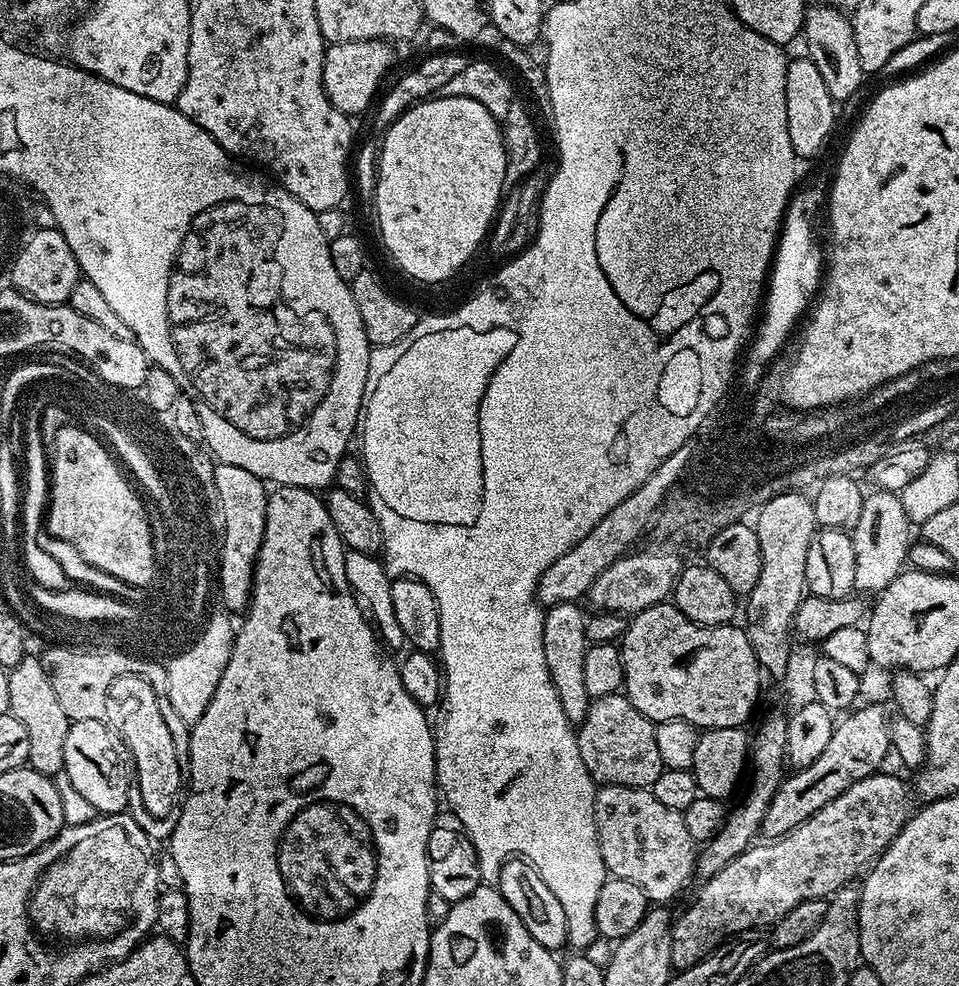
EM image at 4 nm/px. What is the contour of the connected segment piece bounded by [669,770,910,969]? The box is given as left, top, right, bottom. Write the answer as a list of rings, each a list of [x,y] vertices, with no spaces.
[[[876,770],[873,776],[861,775],[853,779],[832,800],[826,801],[821,808],[809,813],[800,824],[771,837],[766,844],[755,843],[711,873],[696,892],[684,913],[671,921],[669,937],[670,954],[677,969],[687,968],[699,960],[725,934],[731,933],[739,924],[752,924],[759,916],[784,916],[798,901],[812,897],[824,898],[833,890],[841,887],[844,880],[863,860],[871,861],[884,851],[897,836],[910,815],[908,792],[899,780],[900,776]]]

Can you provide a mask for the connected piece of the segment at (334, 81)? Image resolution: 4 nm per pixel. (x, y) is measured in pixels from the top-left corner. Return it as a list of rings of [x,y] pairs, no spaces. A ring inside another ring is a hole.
[[[387,40],[328,44],[324,49],[324,89],[332,107],[347,112],[352,118],[368,107],[371,109],[377,99],[376,87],[392,64],[392,48],[393,45]]]

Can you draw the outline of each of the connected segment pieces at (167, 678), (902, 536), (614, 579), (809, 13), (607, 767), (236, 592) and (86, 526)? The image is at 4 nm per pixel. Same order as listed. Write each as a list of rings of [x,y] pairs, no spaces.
[[[219,610],[207,617],[203,624],[204,633],[200,643],[190,645],[184,652],[167,661],[164,670],[163,695],[166,697],[167,707],[172,707],[171,715],[185,720],[188,726],[196,723],[196,719],[203,714],[206,706],[210,704],[214,690],[222,676],[222,670],[226,668],[226,662],[232,653],[232,641],[234,639],[234,624],[231,624],[229,613]]]
[[[872,490],[865,495],[861,513],[850,529],[854,546],[854,582],[861,593],[878,594],[905,567],[910,543],[908,527],[910,521],[897,493]]]
[[[639,550],[625,553],[591,584],[586,593],[597,611],[609,611],[617,614],[635,614],[642,609],[663,603],[672,593],[668,588],[672,574],[676,570],[676,560],[664,554],[641,554]]]
[[[831,2],[816,4],[813,8],[811,5],[804,13],[802,36],[808,39],[806,55],[814,62],[814,66],[818,66],[832,99],[837,102],[850,99],[866,80],[862,62],[858,62],[858,42],[854,42],[851,19]]]
[[[623,694],[595,697],[588,705],[588,713],[576,732],[578,754],[597,785],[620,784],[622,787],[651,789],[658,774],[664,771],[662,754],[658,754],[656,724],[645,718]]]
[[[217,463],[213,470],[213,482],[217,490],[218,516],[220,512],[220,524],[224,527],[224,537],[220,540],[220,596],[224,599],[223,607],[229,613],[243,613],[252,595],[252,570],[256,567],[256,555],[260,552],[260,543],[264,537],[270,492],[264,489],[267,488],[265,481],[250,474],[250,470],[242,470],[242,466]]]
[[[67,426],[59,430],[56,443],[50,448],[50,503],[46,508],[47,531],[70,542],[78,550],[78,554],[82,554],[82,558],[90,562],[90,566],[98,566],[98,570],[118,578],[123,584],[131,584],[133,589],[140,590],[143,584],[150,582],[152,584],[158,572],[158,563],[152,549],[150,516],[144,513],[144,504],[136,497],[137,489],[132,484],[133,489],[128,485],[129,477],[122,471],[113,453],[91,431],[83,432],[83,427],[74,427]]]

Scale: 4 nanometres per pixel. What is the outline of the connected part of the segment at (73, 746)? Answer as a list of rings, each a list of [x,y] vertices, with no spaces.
[[[73,720],[66,730],[66,746],[64,747],[64,771],[70,776],[70,784],[86,798],[98,814],[123,812],[129,806],[130,796],[130,757],[120,733],[104,720]]]

